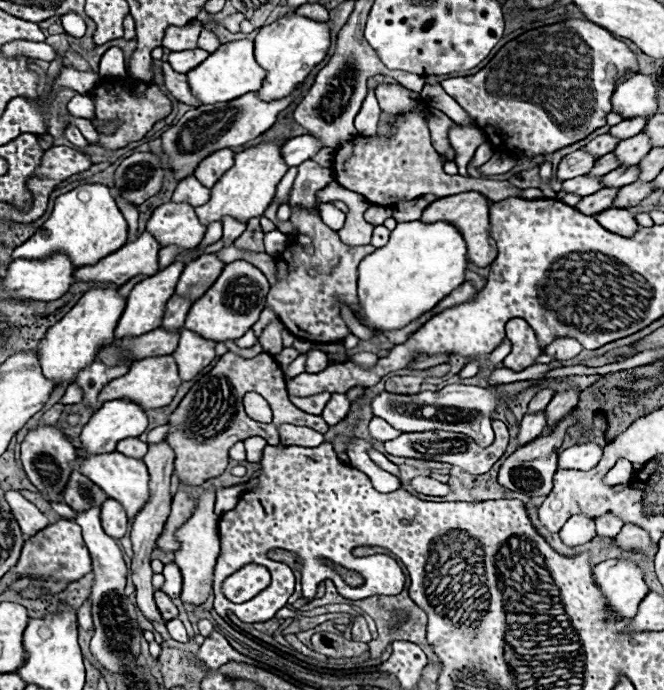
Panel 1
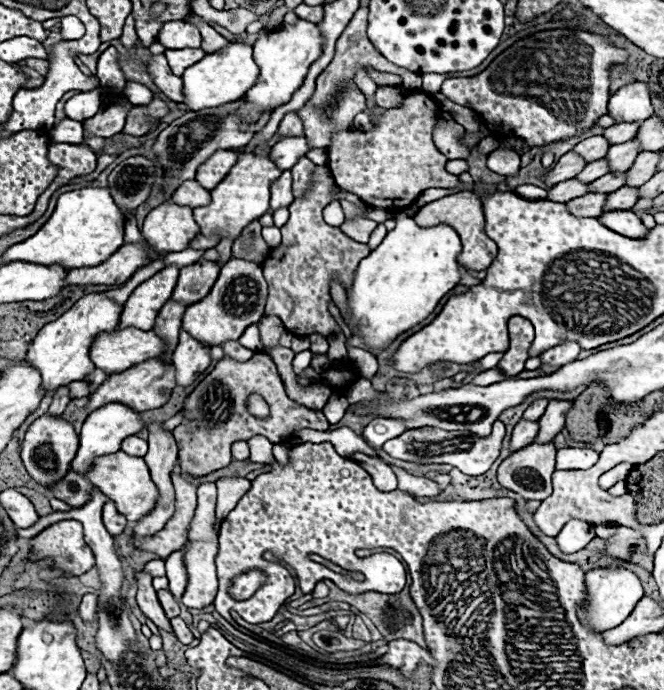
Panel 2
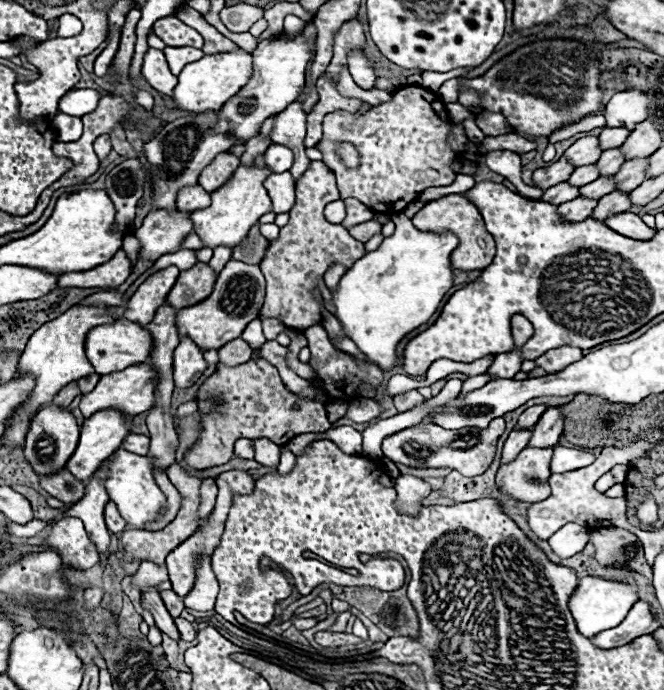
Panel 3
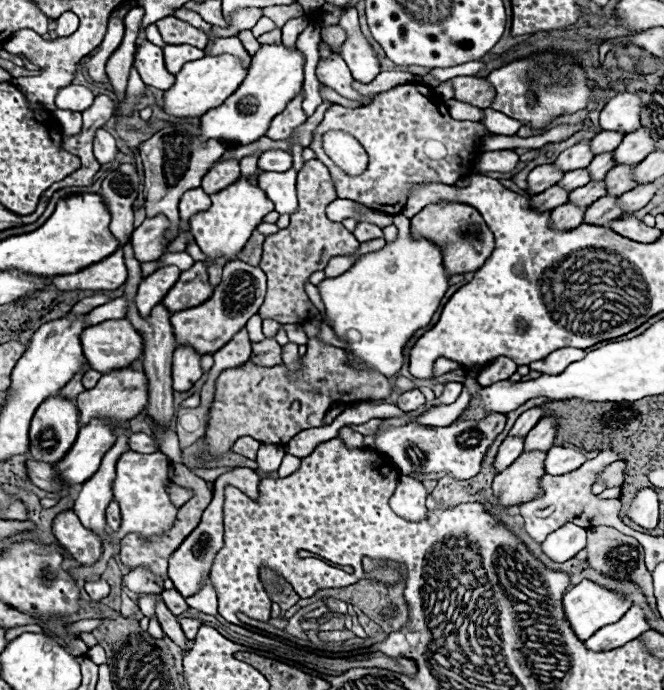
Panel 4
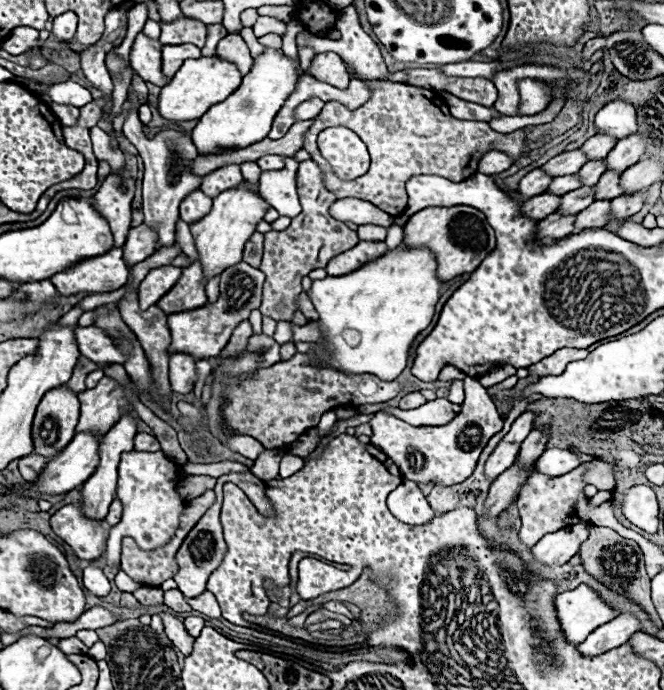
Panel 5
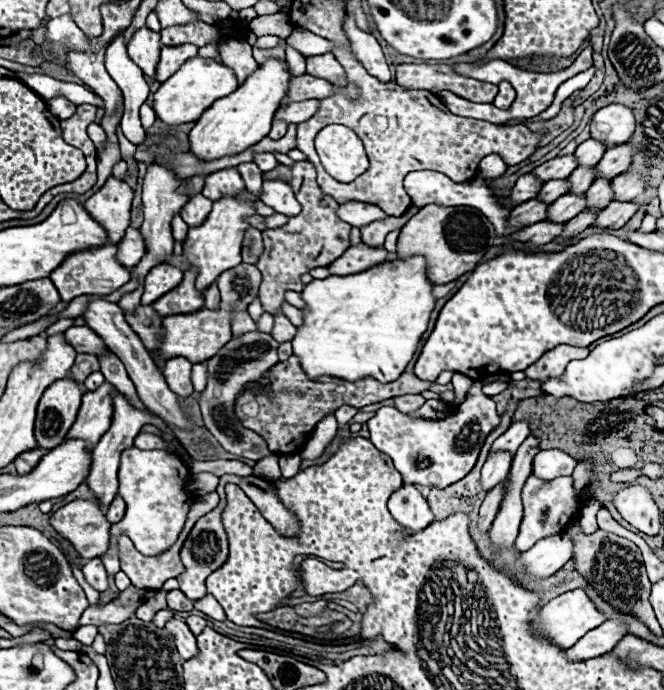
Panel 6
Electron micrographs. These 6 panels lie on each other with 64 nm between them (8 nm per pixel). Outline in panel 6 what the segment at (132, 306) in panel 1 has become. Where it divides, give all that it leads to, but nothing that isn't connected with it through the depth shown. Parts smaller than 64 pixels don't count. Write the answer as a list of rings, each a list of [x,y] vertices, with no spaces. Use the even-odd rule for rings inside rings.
[[[158,264],[154,266],[146,280],[144,280],[144,294],[142,294],[142,304],[148,306],[162,298],[162,294],[168,294],[174,290],[184,278],[184,272],[180,268],[174,268],[170,264]]]

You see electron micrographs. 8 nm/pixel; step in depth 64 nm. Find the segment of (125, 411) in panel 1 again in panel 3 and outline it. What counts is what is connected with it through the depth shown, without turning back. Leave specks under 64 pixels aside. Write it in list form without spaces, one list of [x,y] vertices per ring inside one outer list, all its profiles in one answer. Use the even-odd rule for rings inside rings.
[[[102,410],[92,414],[84,420],[78,446],[64,468],[70,470],[74,478],[86,482],[102,466],[102,462],[120,448],[122,440],[130,432],[130,422],[132,420],[118,410]]]

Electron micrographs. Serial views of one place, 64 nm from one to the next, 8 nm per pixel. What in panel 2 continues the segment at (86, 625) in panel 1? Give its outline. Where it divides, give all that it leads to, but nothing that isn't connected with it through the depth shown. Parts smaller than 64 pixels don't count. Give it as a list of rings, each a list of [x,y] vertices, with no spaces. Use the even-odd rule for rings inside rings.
[[[98,592],[84,594],[82,604],[80,604],[80,616],[82,616],[84,622],[88,622],[88,620],[94,618],[94,614],[96,614],[96,598],[98,598]]]

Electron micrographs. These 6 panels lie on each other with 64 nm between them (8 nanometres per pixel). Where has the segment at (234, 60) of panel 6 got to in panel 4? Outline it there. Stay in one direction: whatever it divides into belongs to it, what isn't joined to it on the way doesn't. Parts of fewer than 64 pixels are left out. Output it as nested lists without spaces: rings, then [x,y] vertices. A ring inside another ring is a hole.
[[[236,36],[216,38],[216,40],[210,44],[210,54],[234,54],[236,58],[240,58],[242,66],[248,68],[248,64],[250,64],[250,54],[246,52],[246,48],[242,46],[242,42],[240,42]]]

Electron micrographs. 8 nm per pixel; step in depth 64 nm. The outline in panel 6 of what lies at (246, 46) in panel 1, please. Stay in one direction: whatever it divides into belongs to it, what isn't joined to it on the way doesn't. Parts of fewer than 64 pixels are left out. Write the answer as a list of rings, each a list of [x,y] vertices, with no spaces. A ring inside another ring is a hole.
[[[192,58],[186,64],[182,64],[180,70],[174,76],[170,76],[166,82],[162,82],[162,86],[156,90],[154,112],[162,122],[170,126],[196,122],[202,116],[202,112],[214,104],[214,100],[232,94],[236,88],[238,88],[238,80],[228,66],[212,58]]]

